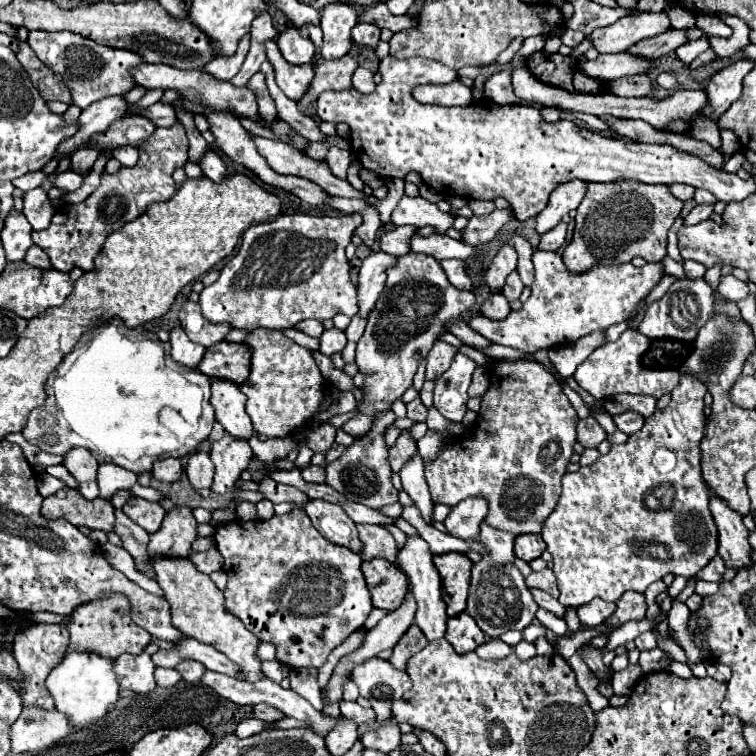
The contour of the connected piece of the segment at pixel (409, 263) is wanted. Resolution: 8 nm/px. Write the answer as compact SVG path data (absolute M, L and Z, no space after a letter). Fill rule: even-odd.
M410 252L400 256L396 266L388 268L386 274L386 286L368 316L366 330L356 348L358 372L364 374L364 384L360 388L362 400L356 404L356 412L370 416L372 422L376 414L388 412L392 402L402 398L412 386L412 378L432 344L448 332L446 324L460 320L462 314L476 304L474 292L452 286L442 266L428 254Z

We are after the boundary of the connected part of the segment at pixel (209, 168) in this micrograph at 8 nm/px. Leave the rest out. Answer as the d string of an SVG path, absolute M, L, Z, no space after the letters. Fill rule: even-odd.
M206 150L200 158L200 168L204 172L204 176L212 178L214 182L220 182L220 178L224 178L226 174L226 166L222 162L222 158L214 152L214 150Z

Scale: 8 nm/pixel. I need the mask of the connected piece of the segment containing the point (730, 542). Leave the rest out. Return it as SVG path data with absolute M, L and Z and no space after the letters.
M708 486L710 494L710 512L718 528L718 554L724 558L728 568L742 568L750 564L750 546L748 546L748 530L742 524L742 516L728 506L726 500L712 494L712 488Z

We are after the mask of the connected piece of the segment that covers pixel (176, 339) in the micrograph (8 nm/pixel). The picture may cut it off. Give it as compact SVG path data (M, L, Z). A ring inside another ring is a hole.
M174 328L170 332L170 344L172 344L172 358L188 368L196 368L202 358L204 358L204 352L206 348L200 346L200 344L194 344L182 328Z

